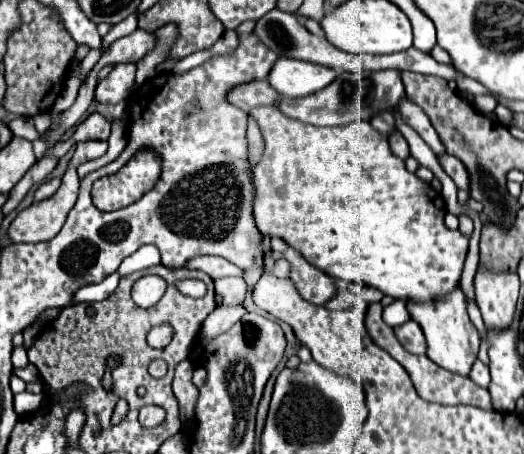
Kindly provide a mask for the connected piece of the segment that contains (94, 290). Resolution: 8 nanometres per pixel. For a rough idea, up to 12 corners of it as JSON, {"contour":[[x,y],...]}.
{"contour":[[120,276],[104,278],[76,292],[76,302],[100,302],[116,290]]}

